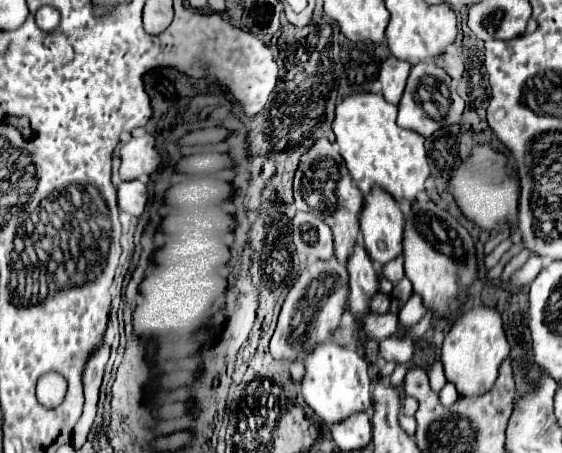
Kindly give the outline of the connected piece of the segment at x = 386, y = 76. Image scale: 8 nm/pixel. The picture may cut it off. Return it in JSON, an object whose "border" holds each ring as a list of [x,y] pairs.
{"border":[[[391,56],[383,62],[383,68],[379,72],[379,82],[383,86],[383,98],[387,102],[391,102],[395,106],[399,104],[399,100],[403,96],[403,90],[405,90],[409,70],[411,70],[411,64],[403,62],[403,60],[397,60],[395,56]]]}

